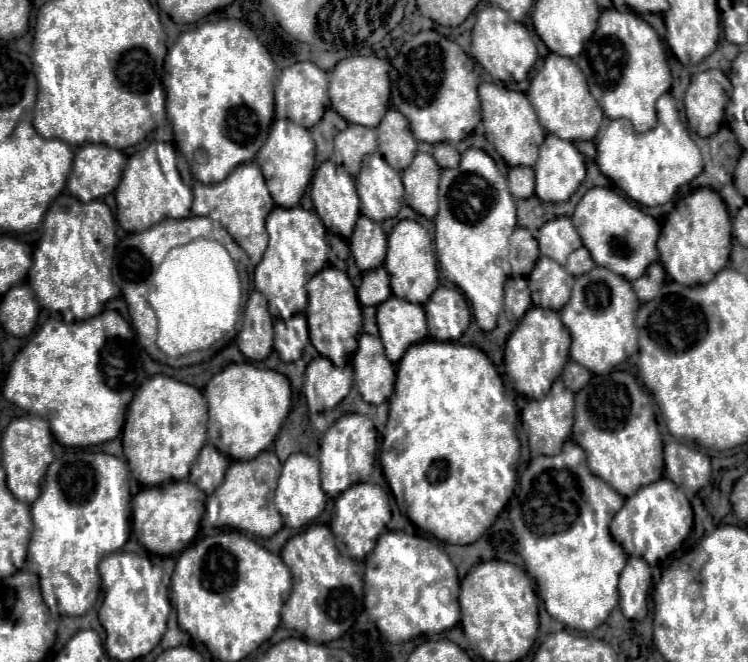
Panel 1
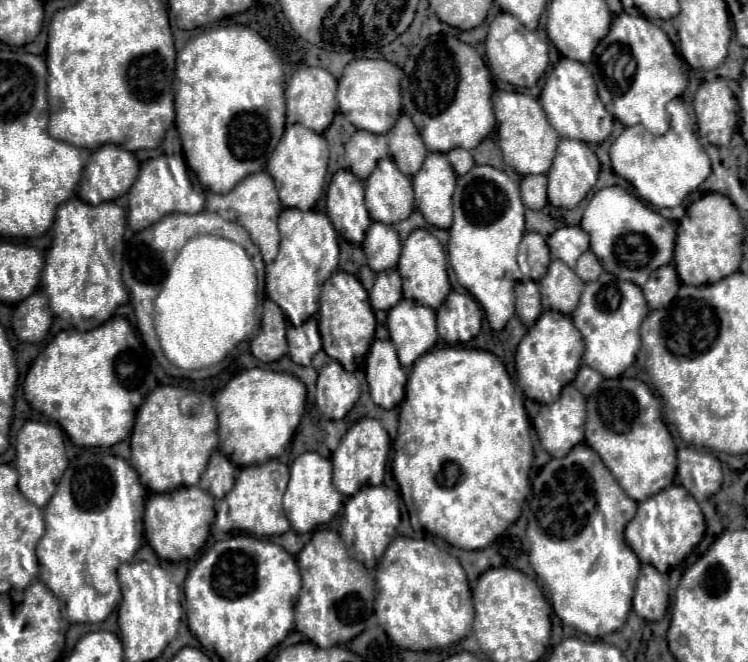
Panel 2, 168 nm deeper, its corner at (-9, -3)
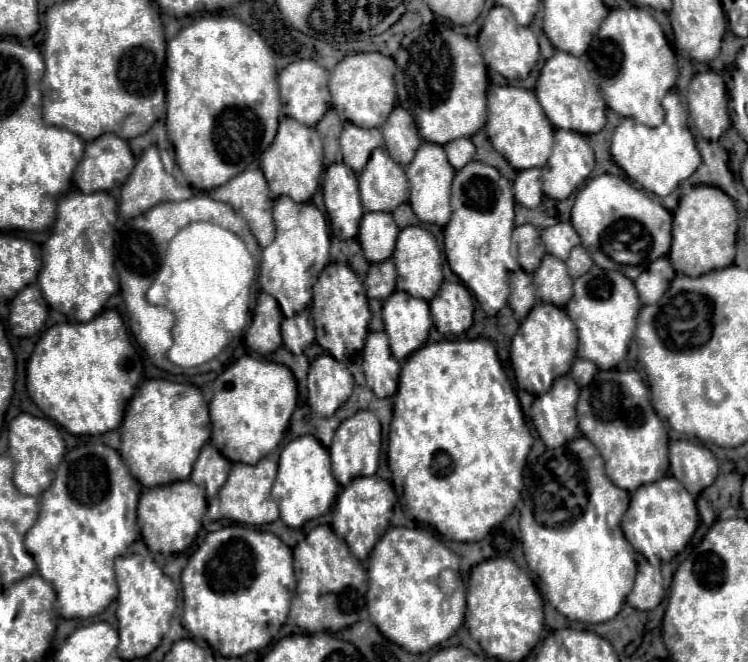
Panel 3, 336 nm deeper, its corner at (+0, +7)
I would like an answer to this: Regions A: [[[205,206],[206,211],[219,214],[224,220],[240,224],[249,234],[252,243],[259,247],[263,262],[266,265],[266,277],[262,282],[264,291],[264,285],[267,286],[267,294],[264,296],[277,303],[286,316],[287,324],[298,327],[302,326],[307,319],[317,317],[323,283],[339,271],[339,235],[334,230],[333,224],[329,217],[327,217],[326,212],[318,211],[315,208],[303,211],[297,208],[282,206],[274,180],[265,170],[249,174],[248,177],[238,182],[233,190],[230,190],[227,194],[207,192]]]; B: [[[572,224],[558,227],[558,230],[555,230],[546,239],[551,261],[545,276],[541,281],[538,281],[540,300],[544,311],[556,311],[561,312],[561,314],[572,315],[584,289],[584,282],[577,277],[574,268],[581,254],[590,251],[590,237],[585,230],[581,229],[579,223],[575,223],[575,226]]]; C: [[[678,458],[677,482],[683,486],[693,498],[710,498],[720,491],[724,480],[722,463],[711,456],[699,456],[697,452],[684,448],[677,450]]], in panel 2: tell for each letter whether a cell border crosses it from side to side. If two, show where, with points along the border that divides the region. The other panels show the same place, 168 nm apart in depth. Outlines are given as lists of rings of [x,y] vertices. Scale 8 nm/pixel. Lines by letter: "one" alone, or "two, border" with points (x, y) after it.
A: two, border (284, 207), (277, 218), (277, 229), (279, 232), (277, 254), (269, 263), (265, 264)
B: two, border (551, 260), (553, 258), (561, 259), (573, 269)
C: one

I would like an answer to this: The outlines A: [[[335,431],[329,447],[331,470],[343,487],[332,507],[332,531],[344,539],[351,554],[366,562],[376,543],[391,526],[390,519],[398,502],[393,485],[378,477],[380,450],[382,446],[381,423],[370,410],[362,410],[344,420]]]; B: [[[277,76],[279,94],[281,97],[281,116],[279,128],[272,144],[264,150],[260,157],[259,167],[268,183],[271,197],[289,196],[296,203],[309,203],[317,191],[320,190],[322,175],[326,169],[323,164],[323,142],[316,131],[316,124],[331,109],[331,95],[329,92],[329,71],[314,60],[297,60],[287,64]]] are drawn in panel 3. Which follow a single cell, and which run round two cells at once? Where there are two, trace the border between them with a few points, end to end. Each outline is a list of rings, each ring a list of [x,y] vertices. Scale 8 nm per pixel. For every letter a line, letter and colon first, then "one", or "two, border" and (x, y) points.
A: two, border (375, 475), (357, 476), (343, 487)
B: two, border (281, 114), (298, 121), (314, 127)

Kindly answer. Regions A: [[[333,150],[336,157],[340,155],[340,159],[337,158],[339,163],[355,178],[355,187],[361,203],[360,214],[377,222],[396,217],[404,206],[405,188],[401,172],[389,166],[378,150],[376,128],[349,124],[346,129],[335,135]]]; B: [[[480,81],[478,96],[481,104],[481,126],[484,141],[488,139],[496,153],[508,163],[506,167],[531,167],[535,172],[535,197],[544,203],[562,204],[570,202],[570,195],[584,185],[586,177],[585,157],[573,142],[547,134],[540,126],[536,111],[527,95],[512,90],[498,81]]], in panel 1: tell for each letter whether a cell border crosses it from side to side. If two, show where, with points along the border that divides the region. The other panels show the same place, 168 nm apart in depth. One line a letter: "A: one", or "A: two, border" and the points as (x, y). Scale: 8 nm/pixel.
A: two, border (377, 150), (366, 154), (362, 158), (361, 166), (354, 177)
B: two, border (547, 134), (540, 143), (538, 157), (533, 167)

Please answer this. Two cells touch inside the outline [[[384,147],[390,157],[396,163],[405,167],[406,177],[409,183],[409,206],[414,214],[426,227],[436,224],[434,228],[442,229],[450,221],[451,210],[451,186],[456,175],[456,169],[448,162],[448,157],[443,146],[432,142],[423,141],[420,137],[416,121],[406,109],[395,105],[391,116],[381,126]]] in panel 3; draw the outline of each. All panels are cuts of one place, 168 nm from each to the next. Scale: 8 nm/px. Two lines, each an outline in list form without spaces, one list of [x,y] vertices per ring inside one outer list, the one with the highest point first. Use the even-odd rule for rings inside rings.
[[[395,105],[391,116],[381,126],[384,147],[388,150],[390,157],[400,165],[407,165],[412,162],[416,151],[423,143],[420,137],[416,121],[406,109]]]
[[[423,141],[412,162],[404,167],[409,183],[409,206],[426,227],[436,224],[434,228],[442,229],[448,224],[452,214],[451,186],[456,175],[456,169],[448,162],[443,146]]]

